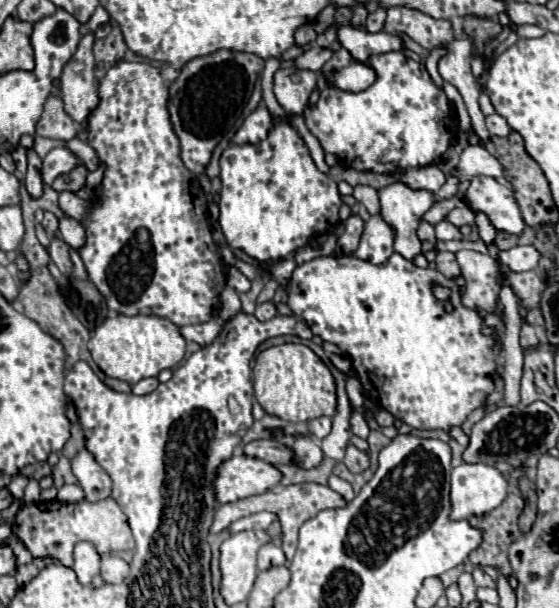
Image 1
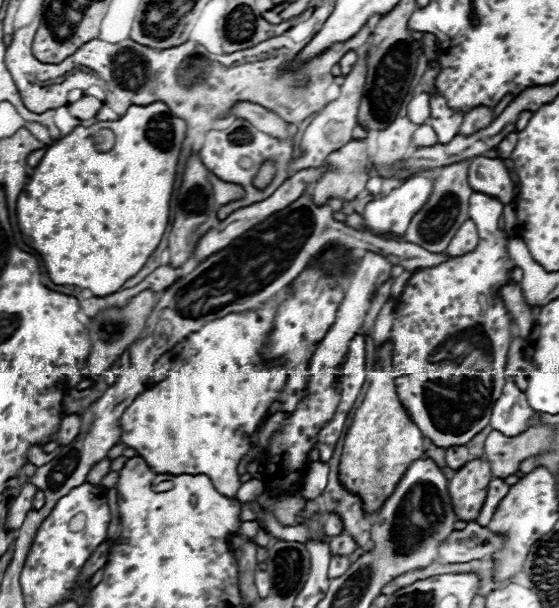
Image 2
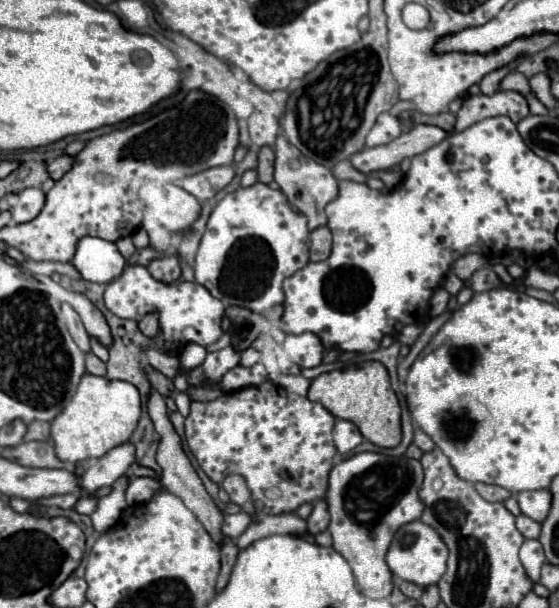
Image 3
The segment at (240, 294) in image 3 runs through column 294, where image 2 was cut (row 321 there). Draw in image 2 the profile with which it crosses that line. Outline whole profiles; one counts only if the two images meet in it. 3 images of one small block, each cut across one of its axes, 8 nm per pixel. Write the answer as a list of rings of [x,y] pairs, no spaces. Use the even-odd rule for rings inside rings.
[[[280,294],[256,312],[232,312],[204,324],[198,332],[192,332],[192,336],[182,342],[182,352],[174,358],[168,376],[136,396],[126,408],[120,440],[134,448],[152,470],[168,474],[206,474],[220,494],[236,496],[242,486],[238,464],[252,446],[252,434],[270,414],[272,402],[286,384],[286,370],[278,364],[264,364],[258,356],[264,346],[264,336],[272,330],[276,304],[280,304]]]

